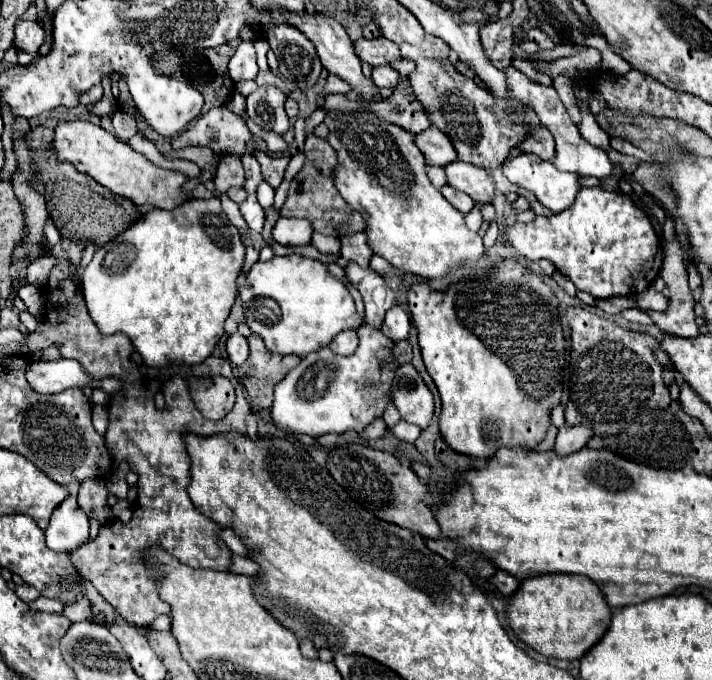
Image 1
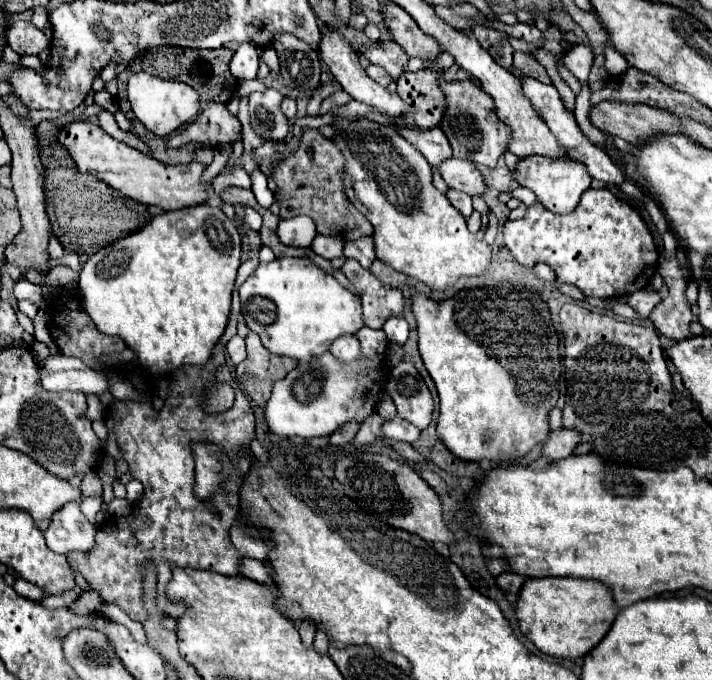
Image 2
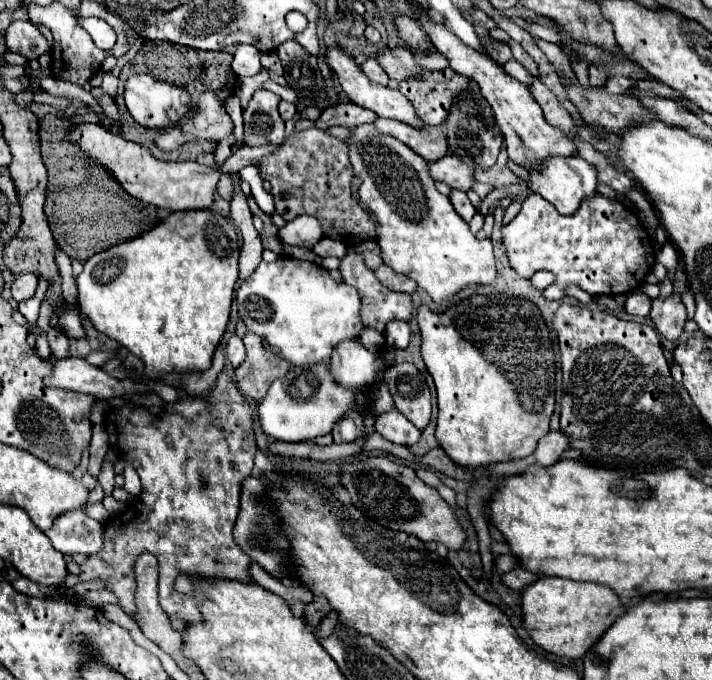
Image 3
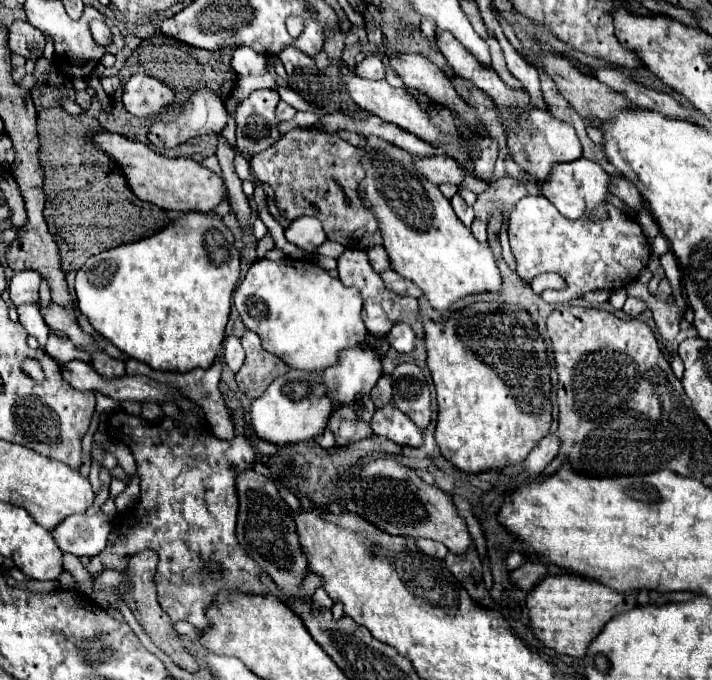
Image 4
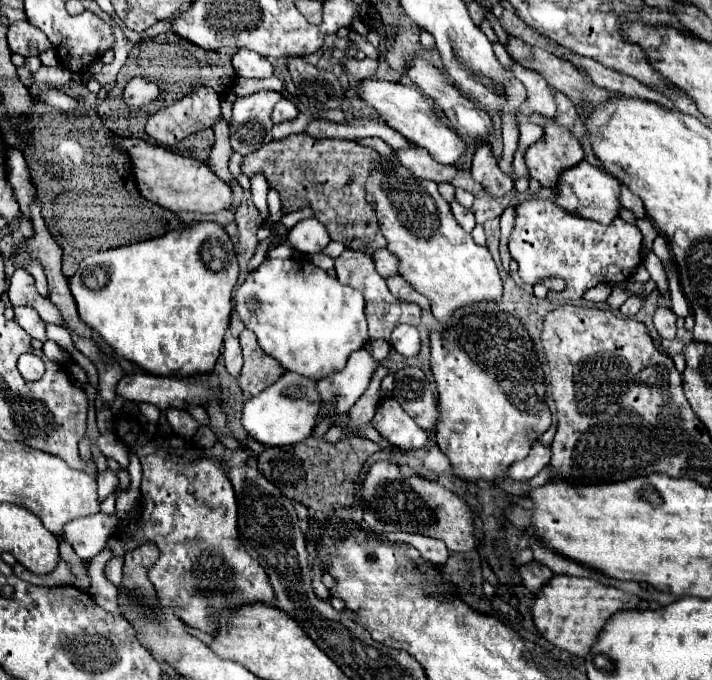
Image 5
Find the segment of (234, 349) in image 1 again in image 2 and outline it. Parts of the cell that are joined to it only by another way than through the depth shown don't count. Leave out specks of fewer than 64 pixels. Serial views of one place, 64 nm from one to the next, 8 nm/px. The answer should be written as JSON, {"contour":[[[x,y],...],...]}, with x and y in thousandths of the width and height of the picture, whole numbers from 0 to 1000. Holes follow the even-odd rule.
{"contour":[[[334,491],[329,497],[320,500],[317,506],[317,515],[320,515],[320,524],[326,529],[326,535],[337,535],[343,526],[346,526],[346,509],[343,509],[343,497],[337,497]]]}

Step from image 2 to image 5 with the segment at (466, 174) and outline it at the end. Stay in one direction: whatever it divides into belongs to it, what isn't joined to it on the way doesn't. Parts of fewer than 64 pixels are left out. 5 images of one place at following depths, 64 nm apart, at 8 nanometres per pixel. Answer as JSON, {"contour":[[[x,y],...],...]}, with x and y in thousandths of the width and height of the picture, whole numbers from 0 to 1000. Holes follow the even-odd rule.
{"contour":[[[567,218],[556,224],[562,238],[579,250],[581,259],[596,262],[596,265],[607,265],[607,268],[635,268],[640,262],[640,247],[638,244],[624,244],[618,238],[612,238],[601,224],[596,221],[584,221],[584,218]]]}

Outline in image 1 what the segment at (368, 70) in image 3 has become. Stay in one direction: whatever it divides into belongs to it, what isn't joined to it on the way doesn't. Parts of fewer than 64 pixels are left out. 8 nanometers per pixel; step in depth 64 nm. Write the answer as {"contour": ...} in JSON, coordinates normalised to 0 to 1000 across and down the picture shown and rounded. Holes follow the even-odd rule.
{"contour":[[[528,97],[525,106],[522,106],[522,115],[525,115],[525,124],[528,126],[545,126],[545,129],[559,129],[567,118],[567,112],[556,103],[551,103],[548,97]]]}

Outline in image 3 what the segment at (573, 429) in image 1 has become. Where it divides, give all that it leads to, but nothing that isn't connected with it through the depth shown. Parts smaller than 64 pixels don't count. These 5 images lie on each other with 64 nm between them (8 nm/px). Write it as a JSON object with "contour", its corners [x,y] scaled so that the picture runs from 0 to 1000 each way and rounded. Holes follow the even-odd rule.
{"contour":[[[770,635],[753,659],[753,682],[772,685],[787,676],[792,662],[801,656],[801,644],[792,635]]]}

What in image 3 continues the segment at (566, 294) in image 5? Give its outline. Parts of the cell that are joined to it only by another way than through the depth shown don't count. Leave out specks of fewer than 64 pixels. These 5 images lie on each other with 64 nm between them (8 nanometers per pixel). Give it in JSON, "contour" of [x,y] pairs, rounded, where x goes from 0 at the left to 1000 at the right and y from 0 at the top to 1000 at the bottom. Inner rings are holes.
{"contour":[[[744,285],[733,300],[730,315],[716,329],[705,332],[705,350],[713,368],[716,388],[733,409],[744,409],[753,397],[772,397],[781,403],[781,415],[764,426],[764,435],[770,441],[787,441],[798,418],[809,418],[831,435],[885,432],[907,418],[907,406],[916,400],[921,382],[913,350],[893,315],[888,315],[868,294],[851,291],[846,285],[826,288],[826,294],[820,294],[820,300],[815,300],[812,312],[806,312],[803,318],[784,315],[761,288]]]}

